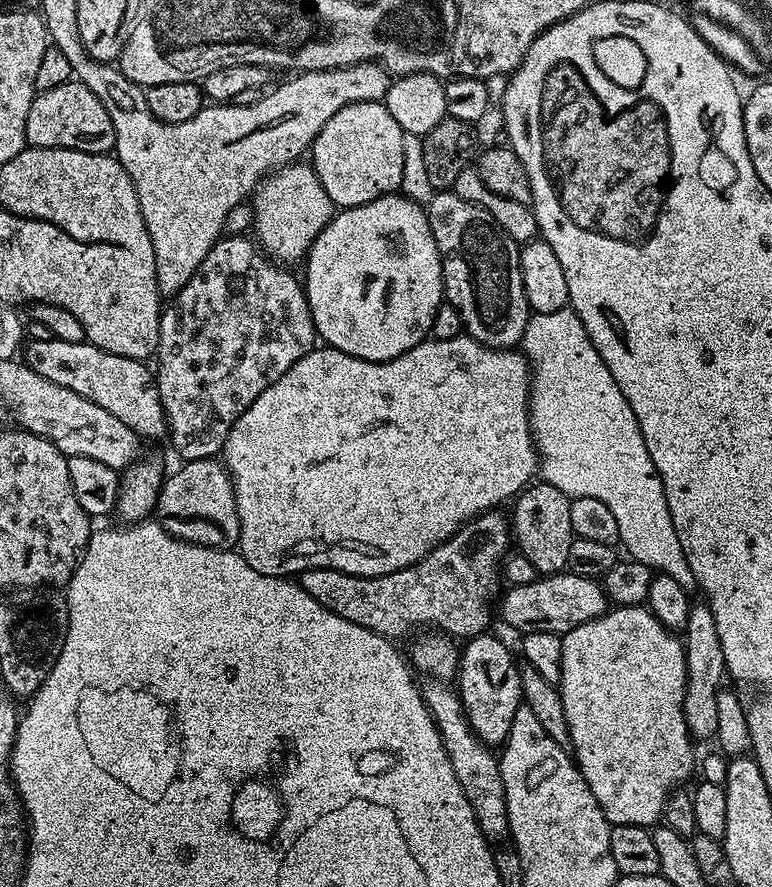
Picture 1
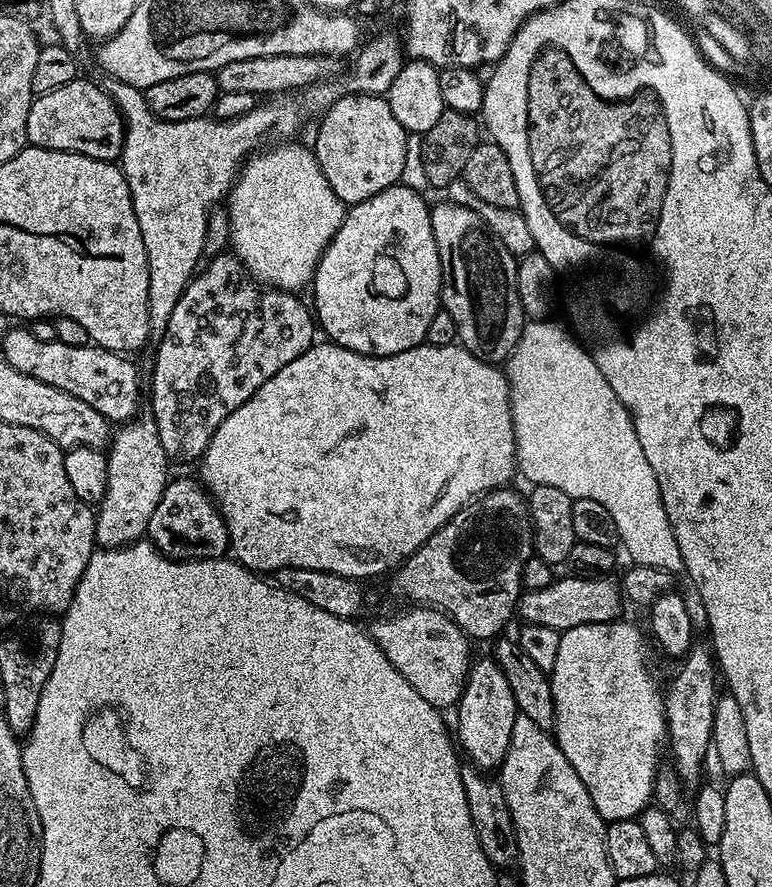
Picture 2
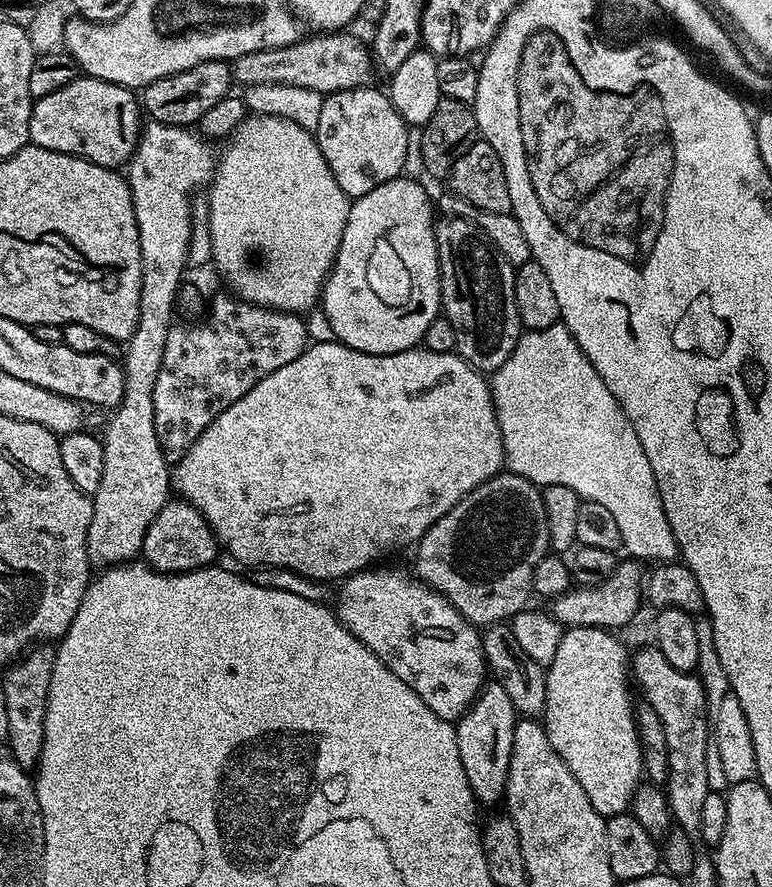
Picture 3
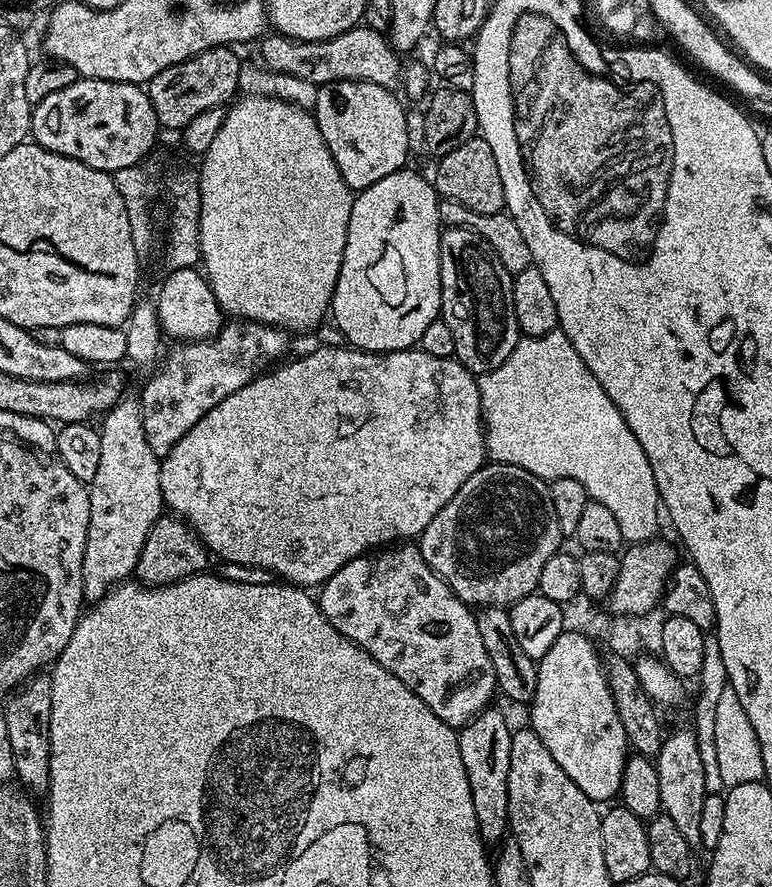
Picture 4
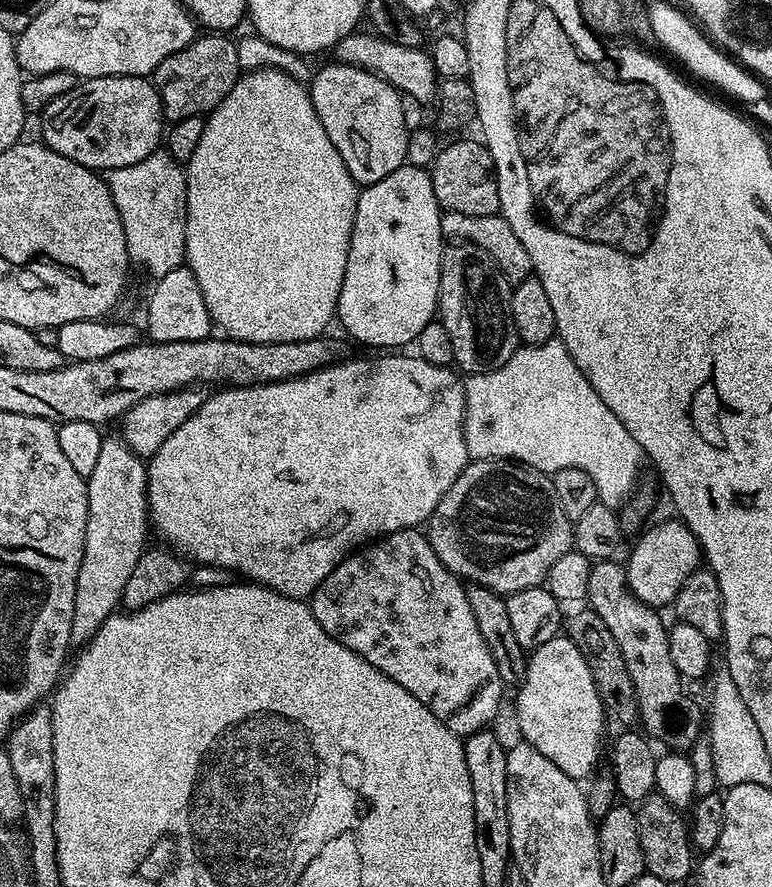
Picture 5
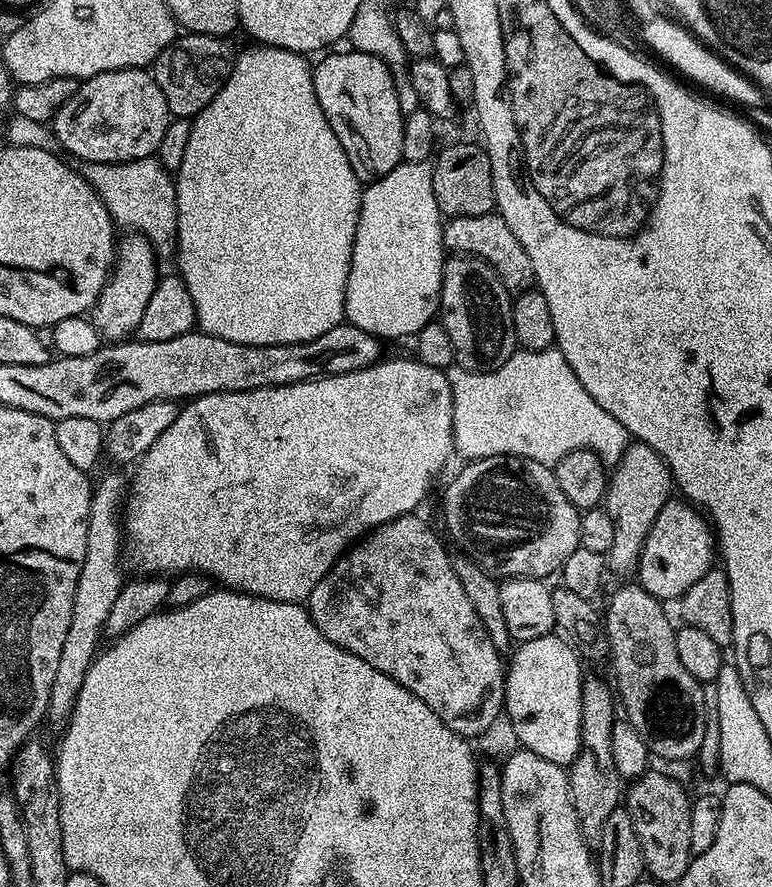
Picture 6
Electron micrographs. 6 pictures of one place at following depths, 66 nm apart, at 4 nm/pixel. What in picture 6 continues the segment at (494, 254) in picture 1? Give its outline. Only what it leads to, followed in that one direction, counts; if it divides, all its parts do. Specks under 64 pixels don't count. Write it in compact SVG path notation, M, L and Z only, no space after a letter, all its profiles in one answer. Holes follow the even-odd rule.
M452 254L444 262L444 281L440 287L440 307L438 319L446 326L446 334L450 334L450 342L454 342L456 364L468 372L489 372L498 370L502 362L506 362L518 350L512 306L514 300L508 288L498 278L498 274L484 260L476 256Z

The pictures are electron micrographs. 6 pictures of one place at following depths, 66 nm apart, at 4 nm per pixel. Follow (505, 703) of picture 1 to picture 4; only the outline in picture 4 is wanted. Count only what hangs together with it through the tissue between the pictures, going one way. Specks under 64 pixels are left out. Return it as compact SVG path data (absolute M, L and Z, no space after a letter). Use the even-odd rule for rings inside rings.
M489 706L464 725L458 732L458 750L462 754L462 766L466 766L466 778L470 782L470 799L474 802L474 818L478 818L478 830L485 845L496 846L509 835L508 779L510 778L510 742L513 729L508 720Z

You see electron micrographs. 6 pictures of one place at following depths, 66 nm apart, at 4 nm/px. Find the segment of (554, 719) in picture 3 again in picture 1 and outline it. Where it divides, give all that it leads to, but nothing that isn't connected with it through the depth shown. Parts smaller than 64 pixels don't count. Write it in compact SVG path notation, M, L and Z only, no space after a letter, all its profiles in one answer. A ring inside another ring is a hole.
M613 607L603 616L563 633L562 678L558 687L572 739L571 755L609 824L639 828L655 825L663 817L669 796L683 785L680 783L696 764L692 753L694 737L684 716L688 671L683 639L664 628L647 607Z

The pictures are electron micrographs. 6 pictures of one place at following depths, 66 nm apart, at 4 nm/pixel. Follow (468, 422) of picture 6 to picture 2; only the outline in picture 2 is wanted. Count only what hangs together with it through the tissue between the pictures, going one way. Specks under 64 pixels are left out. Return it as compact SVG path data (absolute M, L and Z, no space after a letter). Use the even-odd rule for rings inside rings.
M556 318L528 320L507 358L508 397L512 407L519 475L524 475L529 485L554 486L573 500L591 498L594 502L602 502L618 525L620 544L628 551L633 565L650 566L673 574L683 573L678 538L674 538L670 518L666 518L658 478L654 478L654 470L638 443L632 415L626 406L622 406L618 394L610 390L610 382L606 382L602 370L598 370L591 351L573 332L566 325L559 324Z

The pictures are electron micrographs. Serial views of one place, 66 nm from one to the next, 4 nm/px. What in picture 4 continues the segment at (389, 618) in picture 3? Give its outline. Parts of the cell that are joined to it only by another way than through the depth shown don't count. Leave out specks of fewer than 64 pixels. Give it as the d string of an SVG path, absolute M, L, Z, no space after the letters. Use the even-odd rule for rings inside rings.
M404 542L399 546L373 550L346 562L346 566L342 566L342 570L338 570L326 583L319 585L319 592L318 603L326 622L330 622L330 626L334 626L334 630L338 630L338 634L342 634L350 642L354 642L359 648L366 650L366 654L370 654L370 658L374 662L378 662L378 666L390 670L390 674L394 674L394 678L398 678L398 682L402 682L411 692L418 694L418 698L422 698L422 702L426 702L426 706L430 706L430 710L434 710L434 714L438 714L438 718L442 718L442 722L446 722L451 728L457 730L463 728L477 714L493 703L492 695L495 697L498 692L496 675L494 666L490 662L490 654L486 654L486 645L482 643L482 634L478 634L476 612L469 605L463 604L454 594L454 590L450 590L450 586L444 579L438 574L434 574L434 570L430 570L430 566L426 566L426 558L422 558L420 549L415 543Z

